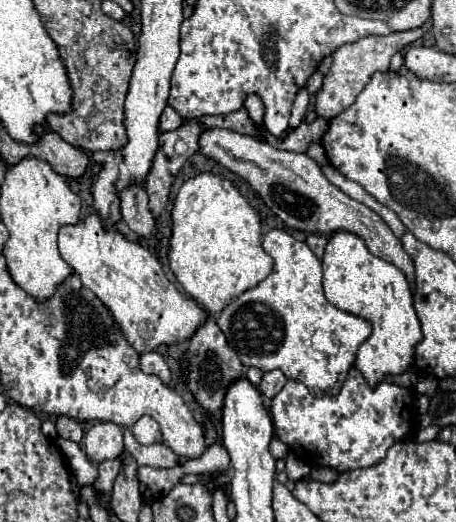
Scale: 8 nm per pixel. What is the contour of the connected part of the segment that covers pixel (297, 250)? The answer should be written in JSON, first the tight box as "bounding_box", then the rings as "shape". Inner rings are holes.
{"bounding_box":[217,229,373,393],"shape":[[[273,229],[263,237],[263,249],[273,257],[275,265],[273,271],[253,289],[247,289],[243,295],[235,297],[223,311],[221,317],[217,319],[221,331],[225,333],[229,345],[235,349],[239,355],[241,363],[247,367],[257,367],[261,371],[273,371],[281,369],[287,379],[297,379],[307,385],[309,393],[321,393],[321,391],[335,391],[335,383],[343,385],[349,369],[355,363],[355,353],[359,345],[371,335],[373,325],[357,315],[345,313],[333,305],[327,303],[323,295],[323,285],[321,285],[321,261],[311,253],[307,243],[301,243],[293,239],[289,233]],[[317,329],[331,331],[339,339],[339,351],[335,355],[325,355],[321,351],[315,351],[311,345],[311,337]]]}

